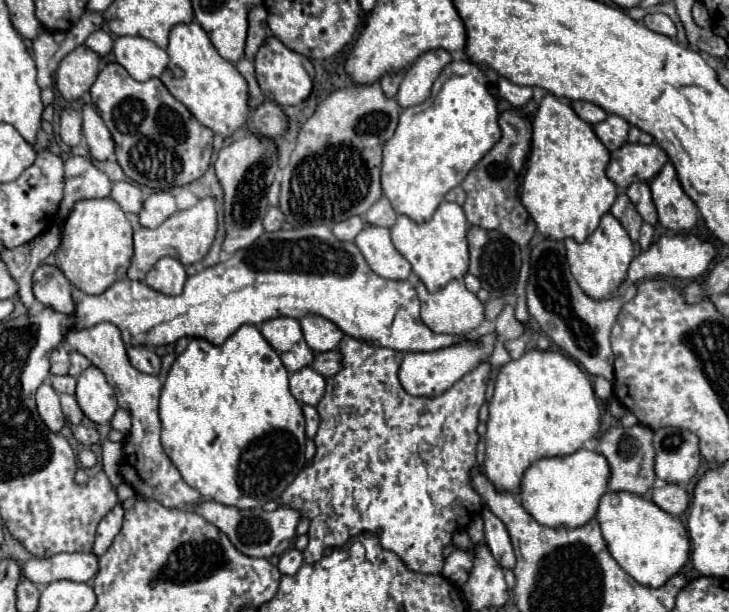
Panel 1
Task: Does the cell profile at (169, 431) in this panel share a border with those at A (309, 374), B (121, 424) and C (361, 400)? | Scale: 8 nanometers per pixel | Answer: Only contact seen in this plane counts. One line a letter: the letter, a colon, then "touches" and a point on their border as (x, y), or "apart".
A: touches (290, 391)
B: apart
C: touches (291, 483)

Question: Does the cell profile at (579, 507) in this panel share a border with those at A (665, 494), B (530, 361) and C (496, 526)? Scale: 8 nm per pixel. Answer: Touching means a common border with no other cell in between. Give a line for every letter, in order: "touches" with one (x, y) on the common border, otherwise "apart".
A: apart
B: touches (545, 457)
C: apart

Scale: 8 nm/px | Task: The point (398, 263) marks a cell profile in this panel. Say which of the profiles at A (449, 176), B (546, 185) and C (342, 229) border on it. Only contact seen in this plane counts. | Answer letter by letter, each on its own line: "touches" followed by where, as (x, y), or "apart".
A: apart
B: apart
C: touches (358, 234)

